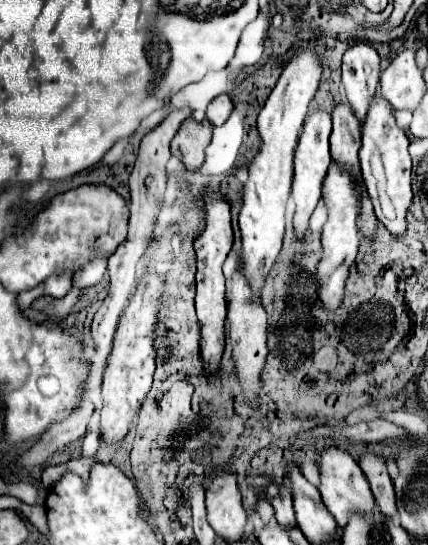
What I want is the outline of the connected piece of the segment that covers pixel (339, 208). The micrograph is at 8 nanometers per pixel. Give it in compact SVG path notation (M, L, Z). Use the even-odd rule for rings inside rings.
M331 163L327 177L321 187L321 199L327 207L327 221L323 225L321 243L323 243L323 257L317 265L317 281L319 281L319 301L323 309L333 311L341 305L345 295L345 283L349 277L349 267L357 257L357 249L361 243L361 235L357 233L357 213L359 213L359 185L353 181L351 175L343 173L335 163Z

